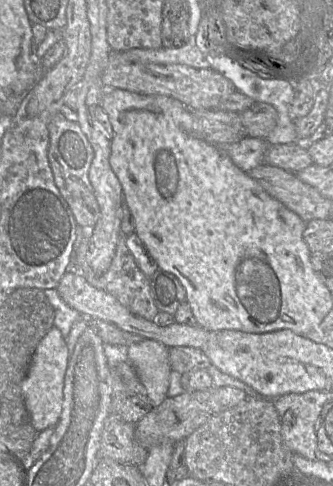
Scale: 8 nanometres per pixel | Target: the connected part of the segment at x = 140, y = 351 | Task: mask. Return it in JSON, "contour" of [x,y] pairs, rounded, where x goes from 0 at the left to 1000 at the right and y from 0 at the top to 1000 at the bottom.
{"contour":[[[426,698],[384,712],[384,745],[435,794],[459,837],[480,833],[511,792],[508,716],[474,702]]]}

